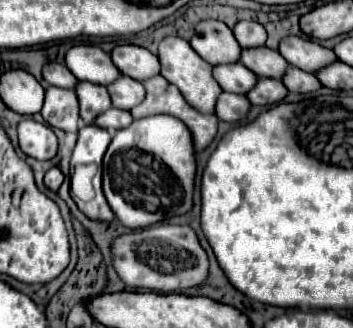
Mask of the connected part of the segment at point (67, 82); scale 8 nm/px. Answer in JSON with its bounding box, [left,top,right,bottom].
[42,63,78,89]

